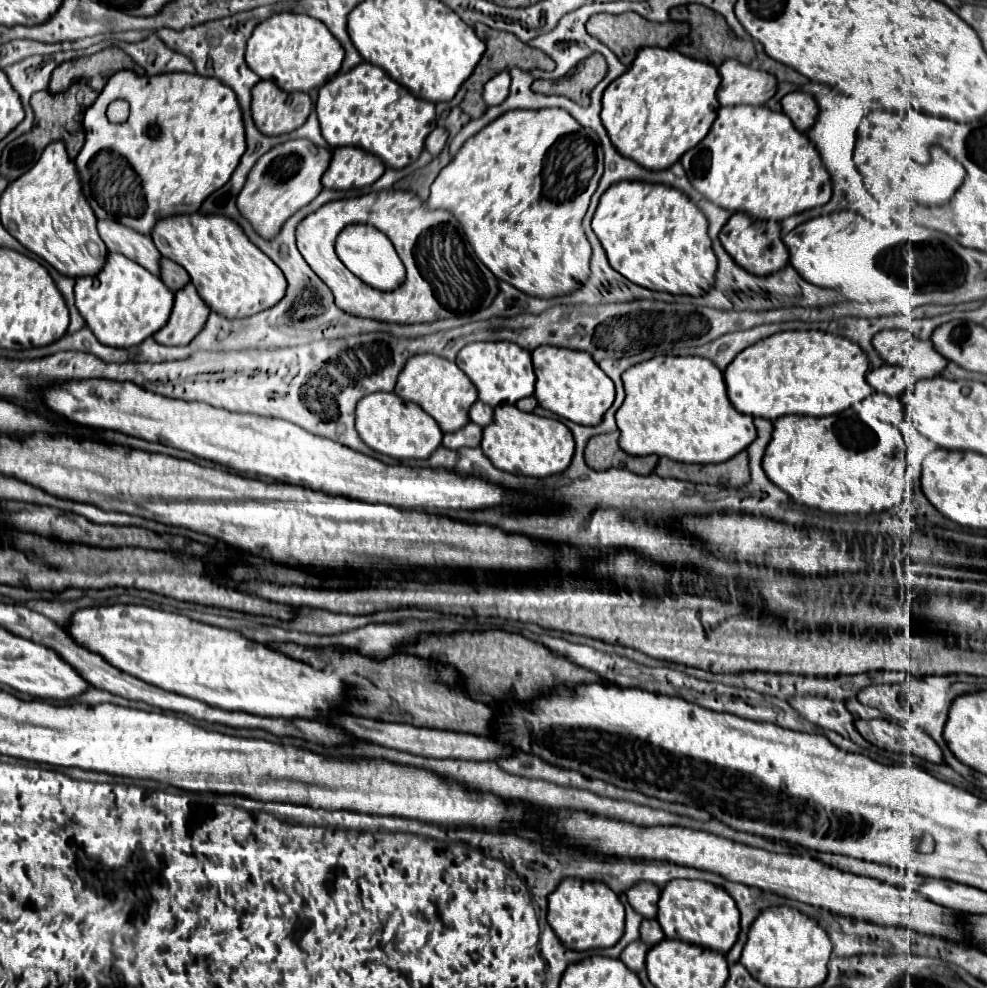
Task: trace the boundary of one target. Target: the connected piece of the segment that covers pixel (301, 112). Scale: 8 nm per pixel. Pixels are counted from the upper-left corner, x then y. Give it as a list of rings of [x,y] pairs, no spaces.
[[[260,80],[252,88],[252,116],[266,136],[280,136],[300,128],[312,112],[306,92],[284,92],[270,80]]]

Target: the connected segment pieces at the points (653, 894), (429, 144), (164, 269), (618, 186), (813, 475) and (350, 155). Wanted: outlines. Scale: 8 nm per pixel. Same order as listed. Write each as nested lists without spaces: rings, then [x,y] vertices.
[[[638,882],[626,892],[626,896],[630,906],[638,914],[642,914],[644,918],[656,918],[656,904],[660,898],[660,890],[656,890],[656,886],[652,886],[650,882]]]
[[[434,128],[434,130],[428,134],[428,138],[426,138],[426,150],[428,150],[432,156],[440,154],[440,150],[442,150],[444,144],[446,144],[446,140],[448,140],[448,132],[446,132],[444,128]]]
[[[162,258],[162,260],[160,260],[160,278],[162,278],[162,282],[164,282],[172,292],[180,290],[180,288],[190,280],[190,278],[188,278],[188,272],[186,272],[182,266],[178,266],[176,262],[168,260],[168,258]]]
[[[636,180],[612,184],[600,198],[596,214],[592,218],[592,230],[604,246],[610,266],[638,286],[670,294],[702,296],[714,284],[716,256],[712,250],[712,240],[708,236],[708,220],[684,192],[672,186]]]
[[[848,408],[834,416],[788,415],[774,422],[772,442],[766,448],[762,460],[766,476],[782,488],[794,502],[836,514],[868,514],[882,512],[900,504],[904,492],[904,468],[906,468],[906,444],[900,430],[874,418],[874,426],[868,426],[858,414]]]
[[[342,146],[332,150],[332,160],[322,176],[322,186],[332,190],[364,188],[384,174],[384,162],[366,150]]]

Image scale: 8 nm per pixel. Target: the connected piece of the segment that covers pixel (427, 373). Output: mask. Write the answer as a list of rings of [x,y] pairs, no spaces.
[[[434,354],[412,356],[398,376],[394,394],[398,394],[402,400],[416,402],[418,406],[422,406],[432,418],[436,418],[436,422],[444,432],[454,432],[464,428],[470,422],[468,412],[472,404],[478,400],[478,390],[470,382],[470,378],[454,362]]]

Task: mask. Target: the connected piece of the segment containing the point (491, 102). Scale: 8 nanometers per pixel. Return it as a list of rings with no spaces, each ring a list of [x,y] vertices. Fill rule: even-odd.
[[[504,70],[500,74],[496,74],[494,78],[488,80],[488,84],[484,86],[484,102],[488,106],[496,106],[502,104],[508,96],[508,88],[510,88],[510,74]]]

